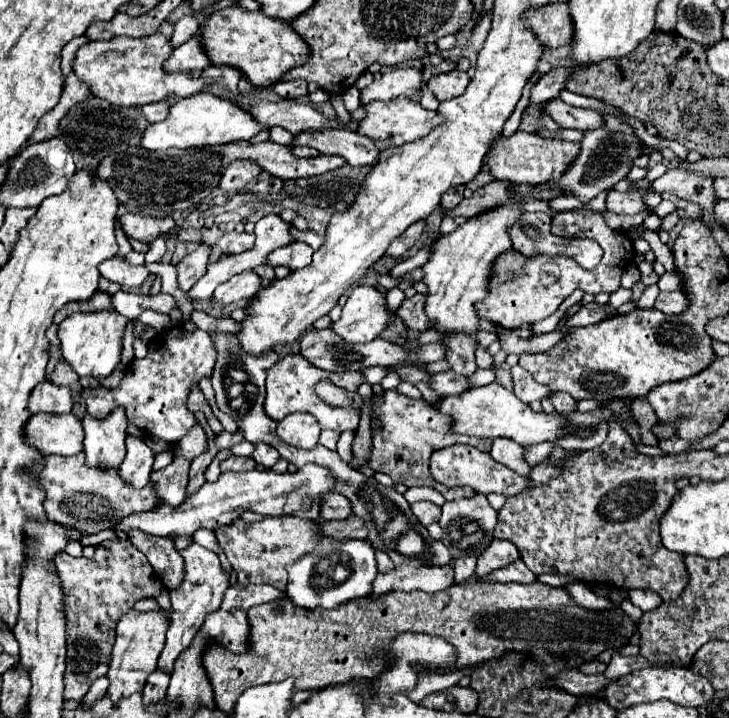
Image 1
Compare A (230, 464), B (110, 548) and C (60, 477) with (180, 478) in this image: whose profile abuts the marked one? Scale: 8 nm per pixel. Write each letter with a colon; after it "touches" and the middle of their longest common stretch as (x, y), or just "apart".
A: apart
B: apart
C: touches (154, 493)

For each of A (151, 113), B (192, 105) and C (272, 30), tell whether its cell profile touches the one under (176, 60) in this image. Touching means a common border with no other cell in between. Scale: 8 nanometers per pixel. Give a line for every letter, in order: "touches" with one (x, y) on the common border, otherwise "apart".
A: apart
B: apart
C: touches (203, 49)

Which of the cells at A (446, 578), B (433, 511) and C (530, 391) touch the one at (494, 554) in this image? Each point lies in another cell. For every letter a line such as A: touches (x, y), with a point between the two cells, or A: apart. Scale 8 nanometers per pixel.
A: apart
B: apart
C: apart

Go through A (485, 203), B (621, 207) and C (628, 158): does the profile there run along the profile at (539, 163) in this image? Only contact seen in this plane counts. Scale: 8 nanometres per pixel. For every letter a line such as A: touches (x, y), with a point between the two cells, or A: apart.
A: touches (503, 180)
B: apart
C: touches (566, 168)

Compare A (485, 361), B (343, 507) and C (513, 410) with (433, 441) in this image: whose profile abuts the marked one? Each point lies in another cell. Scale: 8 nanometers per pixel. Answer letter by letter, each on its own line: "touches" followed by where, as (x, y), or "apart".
A: apart
B: apart
C: touches (458, 432)

